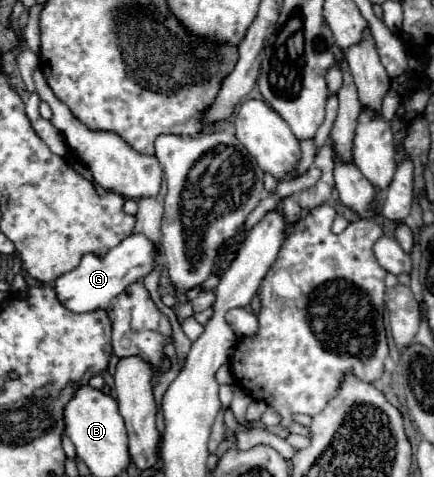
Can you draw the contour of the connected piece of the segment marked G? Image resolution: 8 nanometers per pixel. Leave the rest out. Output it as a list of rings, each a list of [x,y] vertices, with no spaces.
[[[143,233],[129,235],[117,247],[113,247],[105,257],[85,255],[81,259],[79,267],[75,267],[73,271],[59,277],[55,281],[57,297],[67,309],[71,309],[75,313],[109,307],[111,301],[119,293],[123,293],[129,285],[141,281],[145,275],[149,275],[155,269],[155,263],[153,263],[155,253],[157,253],[157,245],[151,239],[147,239]]]

